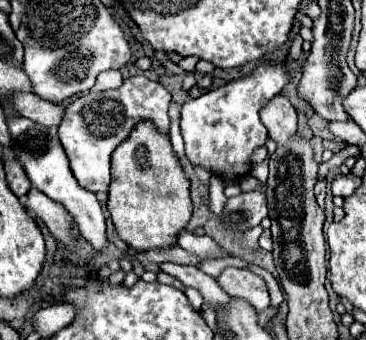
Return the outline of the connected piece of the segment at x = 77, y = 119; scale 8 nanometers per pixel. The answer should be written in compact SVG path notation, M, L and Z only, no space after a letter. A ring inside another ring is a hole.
M143 75L125 79L119 89L101 91L101 93L89 91L89 95L81 95L75 101L71 101L59 125L59 139L69 157L71 171L79 181L79 185L93 193L107 191L111 181L109 163L115 147L129 135L133 125L137 125L143 119L143 115L147 115L147 119L153 121L161 133L167 133L169 103L171 103L171 93L161 83L151 81Z

